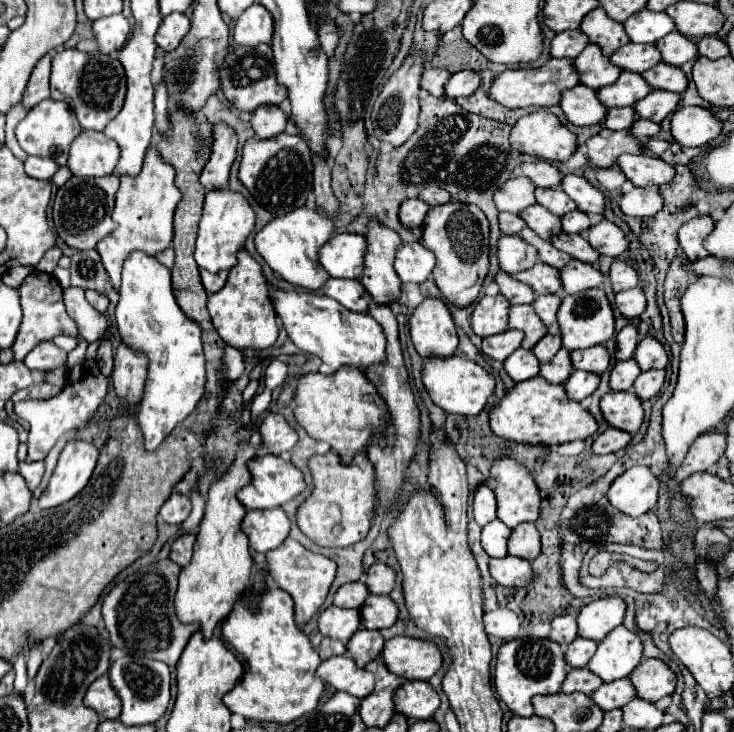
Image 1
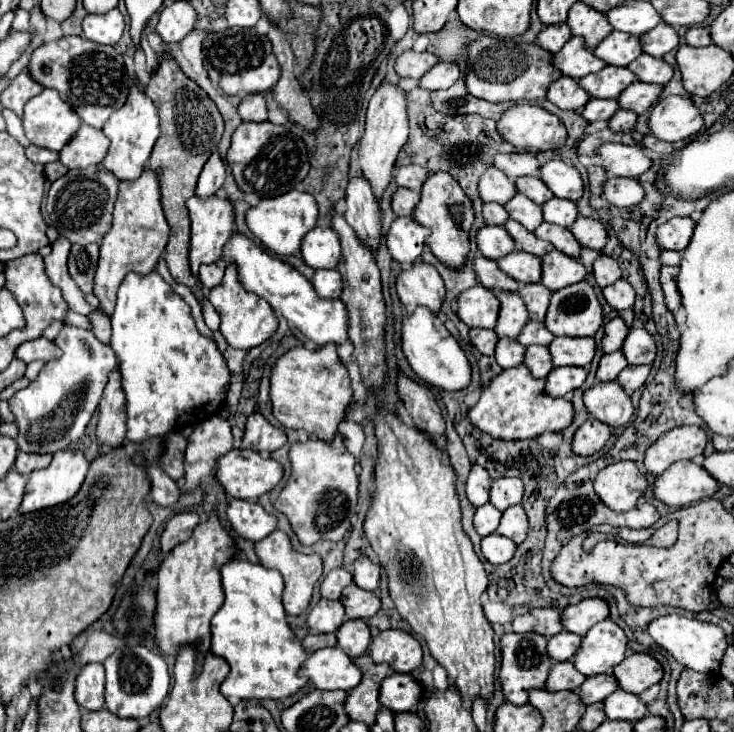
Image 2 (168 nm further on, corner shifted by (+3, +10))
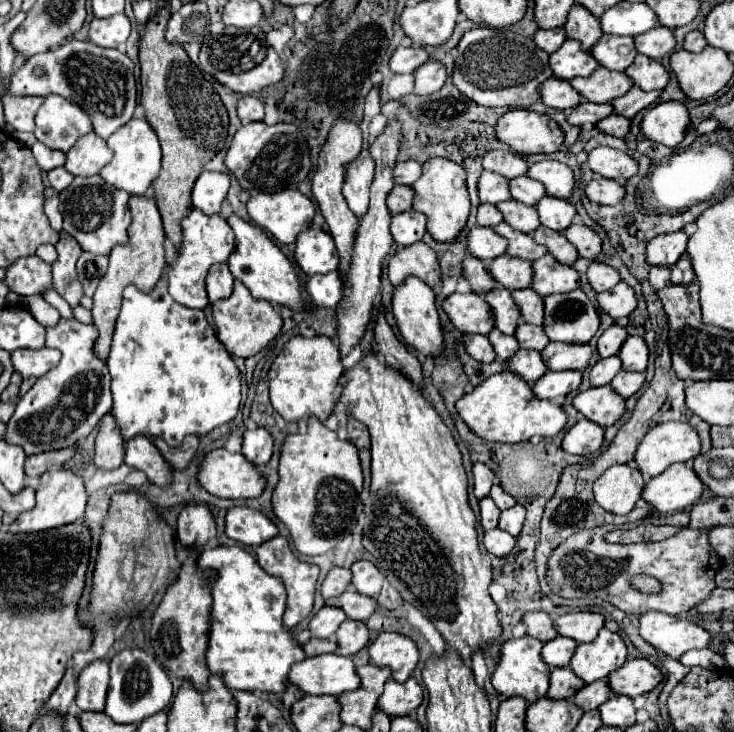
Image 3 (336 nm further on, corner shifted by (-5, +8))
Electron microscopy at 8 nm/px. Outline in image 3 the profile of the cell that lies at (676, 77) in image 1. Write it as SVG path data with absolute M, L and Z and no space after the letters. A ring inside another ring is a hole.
M637 55L637 59L627 67L625 71L635 85L639 85L645 91L653 89L665 89L671 75L669 71L661 65L661 61L649 59L647 55Z

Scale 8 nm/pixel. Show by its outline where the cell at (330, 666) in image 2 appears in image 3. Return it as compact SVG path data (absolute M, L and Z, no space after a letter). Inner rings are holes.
M325 653L307 657L295 663L289 673L289 681L301 687L309 695L341 695L333 691L355 691L361 687L361 679L355 673L353 661L339 653Z

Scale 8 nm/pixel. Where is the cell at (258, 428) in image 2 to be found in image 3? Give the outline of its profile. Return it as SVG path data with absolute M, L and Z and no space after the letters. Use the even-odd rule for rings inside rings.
M247 427L245 429L241 453L245 453L245 457L251 463L255 463L257 467L263 467L271 459L273 447L275 447L275 439L267 429L263 429L263 427L253 427L253 429Z

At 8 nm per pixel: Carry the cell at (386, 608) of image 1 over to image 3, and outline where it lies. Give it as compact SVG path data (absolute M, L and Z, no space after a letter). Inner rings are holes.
M349 589L343 595L333 597L325 603L333 607L341 607L349 619L357 619L357 621L367 621L377 609L377 599L361 595L357 591L349 591Z

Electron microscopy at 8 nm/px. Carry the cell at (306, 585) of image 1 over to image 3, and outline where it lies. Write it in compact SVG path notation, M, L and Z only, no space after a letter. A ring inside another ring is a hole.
M277 535L275 539L269 539L269 541L265 541L263 545L259 545L259 547L255 549L255 553L257 553L259 565L261 565L267 573L281 577L283 583L285 583L285 589L287 589L287 609L285 609L285 615L283 615L283 623L285 623L287 627L293 627L293 625L297 625L299 621L303 621L305 617L309 617L311 611L313 611L313 595L315 595L317 579L319 579L319 567L313 565L313 563L299 561L299 559L291 553L291 549L289 549L289 545L287 545L287 539L281 537L281 535Z

